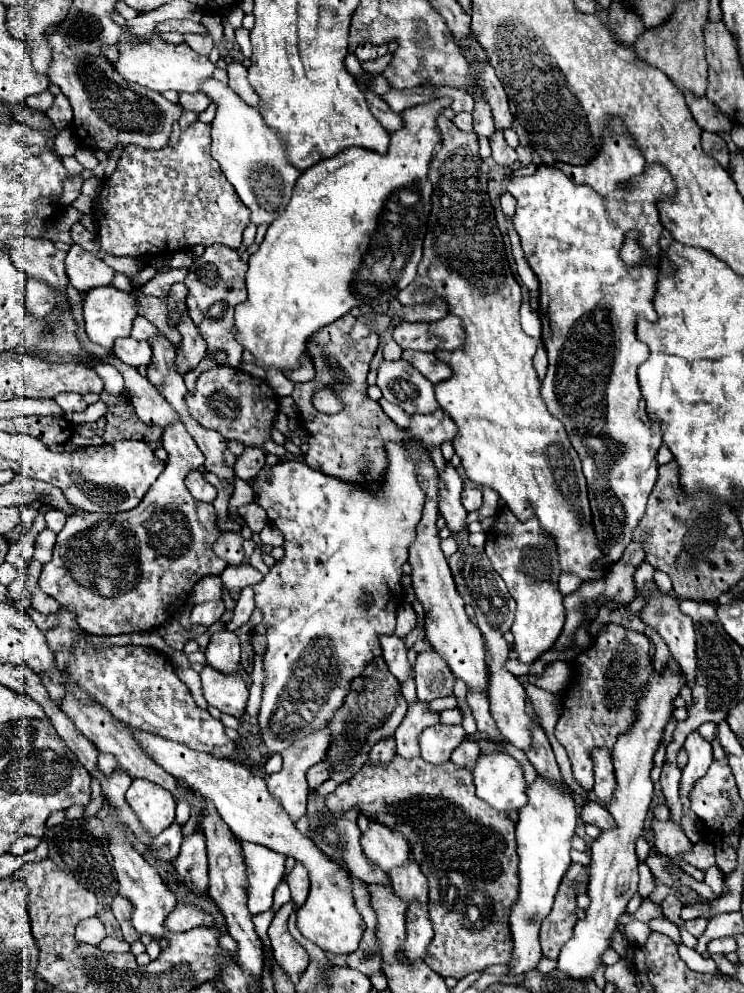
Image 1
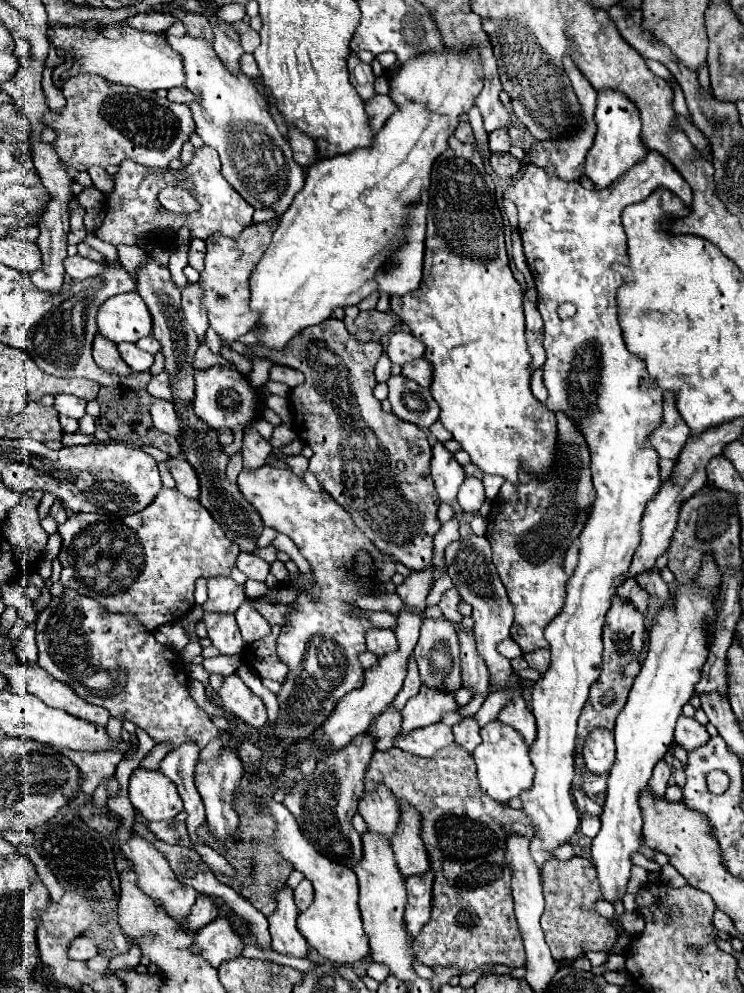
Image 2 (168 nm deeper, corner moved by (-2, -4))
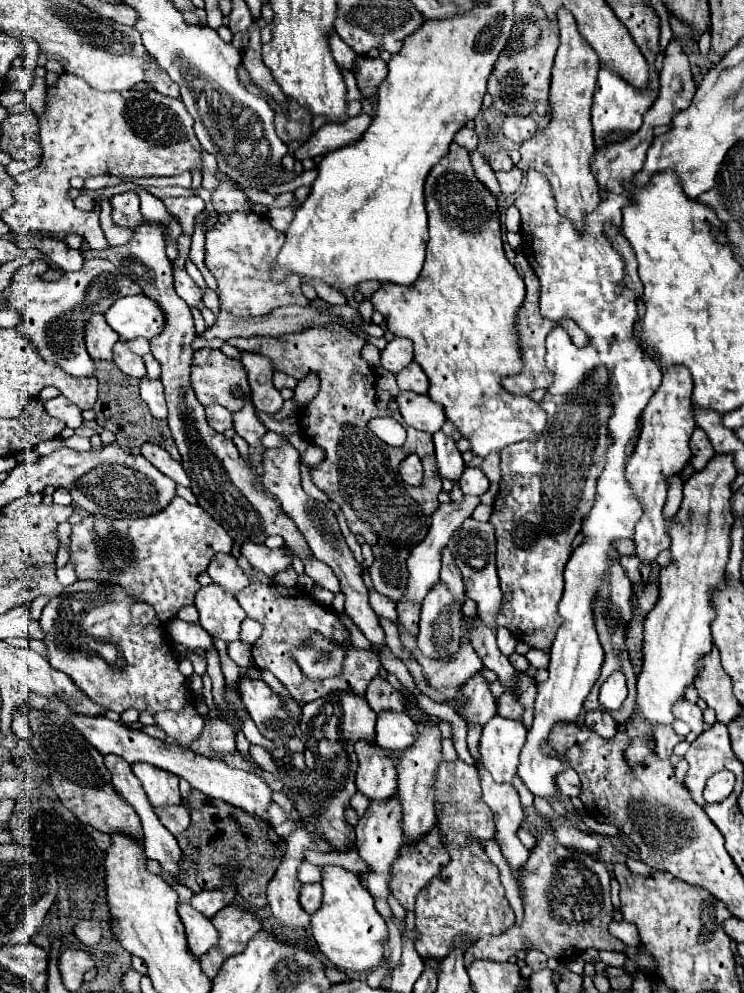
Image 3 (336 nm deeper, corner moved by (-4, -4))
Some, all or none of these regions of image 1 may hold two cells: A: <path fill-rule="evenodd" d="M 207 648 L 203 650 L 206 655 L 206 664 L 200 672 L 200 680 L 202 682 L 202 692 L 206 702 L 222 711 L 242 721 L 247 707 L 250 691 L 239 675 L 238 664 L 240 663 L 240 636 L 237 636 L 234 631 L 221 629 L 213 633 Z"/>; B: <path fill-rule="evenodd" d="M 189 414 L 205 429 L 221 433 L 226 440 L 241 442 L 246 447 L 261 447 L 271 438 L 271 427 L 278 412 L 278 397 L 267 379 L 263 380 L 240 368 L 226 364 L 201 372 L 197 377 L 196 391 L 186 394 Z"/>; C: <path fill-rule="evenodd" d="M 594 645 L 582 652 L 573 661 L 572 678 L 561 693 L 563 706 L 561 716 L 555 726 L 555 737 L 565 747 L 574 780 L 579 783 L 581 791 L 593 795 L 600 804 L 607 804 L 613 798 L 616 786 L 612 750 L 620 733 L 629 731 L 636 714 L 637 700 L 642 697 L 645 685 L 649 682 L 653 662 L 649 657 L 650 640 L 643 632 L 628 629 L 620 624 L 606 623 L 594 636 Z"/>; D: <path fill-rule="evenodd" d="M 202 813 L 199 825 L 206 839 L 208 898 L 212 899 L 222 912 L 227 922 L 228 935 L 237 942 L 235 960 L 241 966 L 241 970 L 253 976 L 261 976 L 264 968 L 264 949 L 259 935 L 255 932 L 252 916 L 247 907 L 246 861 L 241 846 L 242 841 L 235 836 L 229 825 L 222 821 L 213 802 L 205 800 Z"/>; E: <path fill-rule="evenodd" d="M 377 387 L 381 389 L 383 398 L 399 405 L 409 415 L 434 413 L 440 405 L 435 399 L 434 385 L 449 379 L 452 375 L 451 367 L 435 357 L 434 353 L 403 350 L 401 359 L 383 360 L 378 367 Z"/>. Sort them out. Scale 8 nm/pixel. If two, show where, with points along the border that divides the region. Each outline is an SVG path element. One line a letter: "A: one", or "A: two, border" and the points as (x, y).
A: two, border (206, 664), (208, 663), (225, 673), (238, 673)
B: one
C: two, border (611, 750), (604, 746), (597, 746), (589, 754), (592, 762), (592, 792)
D: one
E: two, border (402, 357), (418, 371), (433, 386)

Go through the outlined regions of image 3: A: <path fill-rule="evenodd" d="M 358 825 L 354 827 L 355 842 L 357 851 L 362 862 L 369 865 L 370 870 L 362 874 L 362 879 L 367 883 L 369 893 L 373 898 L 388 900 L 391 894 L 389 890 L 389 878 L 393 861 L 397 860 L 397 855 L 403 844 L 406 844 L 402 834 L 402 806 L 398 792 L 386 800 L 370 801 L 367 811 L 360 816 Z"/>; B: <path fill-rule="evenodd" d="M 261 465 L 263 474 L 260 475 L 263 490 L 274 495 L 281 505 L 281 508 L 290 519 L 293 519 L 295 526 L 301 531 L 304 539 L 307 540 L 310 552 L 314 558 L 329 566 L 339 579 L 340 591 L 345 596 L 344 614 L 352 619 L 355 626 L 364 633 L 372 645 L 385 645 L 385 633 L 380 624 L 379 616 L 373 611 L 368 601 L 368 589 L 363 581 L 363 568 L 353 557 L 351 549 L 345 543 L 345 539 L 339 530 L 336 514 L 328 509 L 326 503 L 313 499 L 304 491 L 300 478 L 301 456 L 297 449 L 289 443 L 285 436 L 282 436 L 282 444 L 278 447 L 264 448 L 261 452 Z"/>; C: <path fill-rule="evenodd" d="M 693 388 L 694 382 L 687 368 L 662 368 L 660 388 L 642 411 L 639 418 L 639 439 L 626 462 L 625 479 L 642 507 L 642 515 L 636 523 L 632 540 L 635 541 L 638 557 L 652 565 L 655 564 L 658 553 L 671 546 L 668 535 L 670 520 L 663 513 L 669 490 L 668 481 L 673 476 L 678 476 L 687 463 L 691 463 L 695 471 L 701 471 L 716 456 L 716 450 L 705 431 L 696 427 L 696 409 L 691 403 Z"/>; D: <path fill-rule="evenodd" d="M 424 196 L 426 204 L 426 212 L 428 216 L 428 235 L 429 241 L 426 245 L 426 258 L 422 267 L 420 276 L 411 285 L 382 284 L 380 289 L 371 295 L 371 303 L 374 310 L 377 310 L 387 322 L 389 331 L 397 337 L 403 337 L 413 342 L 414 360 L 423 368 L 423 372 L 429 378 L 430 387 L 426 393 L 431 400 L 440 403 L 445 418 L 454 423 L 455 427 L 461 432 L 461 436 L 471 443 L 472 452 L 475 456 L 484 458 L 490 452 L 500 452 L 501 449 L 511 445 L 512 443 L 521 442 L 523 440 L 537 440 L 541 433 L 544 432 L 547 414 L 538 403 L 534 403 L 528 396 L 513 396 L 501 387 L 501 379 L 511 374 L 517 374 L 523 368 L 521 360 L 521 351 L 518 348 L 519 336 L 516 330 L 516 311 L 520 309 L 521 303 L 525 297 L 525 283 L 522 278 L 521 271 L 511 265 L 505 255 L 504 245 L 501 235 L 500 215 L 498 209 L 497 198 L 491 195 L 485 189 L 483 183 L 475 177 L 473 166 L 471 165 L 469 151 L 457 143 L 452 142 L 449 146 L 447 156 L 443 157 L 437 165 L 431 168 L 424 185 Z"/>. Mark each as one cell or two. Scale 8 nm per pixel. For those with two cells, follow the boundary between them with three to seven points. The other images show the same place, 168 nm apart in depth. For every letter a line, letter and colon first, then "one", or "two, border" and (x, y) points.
A: one
B: one
C: two, border (696, 427), (688, 441), (690, 462)
D: one

